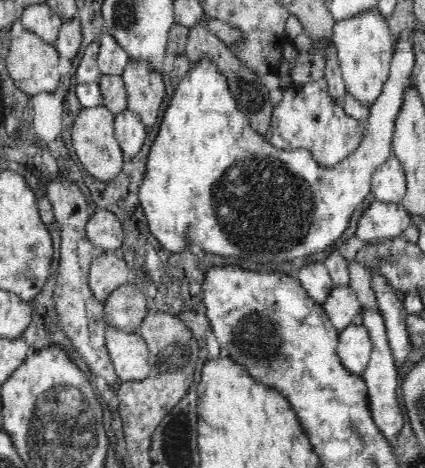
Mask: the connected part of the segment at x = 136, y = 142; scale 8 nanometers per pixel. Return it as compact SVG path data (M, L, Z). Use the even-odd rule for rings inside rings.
M125 108L115 114L113 125L120 149L123 150L123 158L129 160L136 156L147 135L143 119L135 111Z

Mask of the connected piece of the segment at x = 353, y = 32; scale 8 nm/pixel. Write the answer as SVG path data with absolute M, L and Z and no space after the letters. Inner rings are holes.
M376 11L361 13L351 20L336 21L332 44L336 46L337 60L346 91L355 102L370 107L381 96L391 68L394 42L390 34L389 20Z

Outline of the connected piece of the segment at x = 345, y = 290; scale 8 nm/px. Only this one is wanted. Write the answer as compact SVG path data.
M350 286L333 287L327 302L323 302L322 305L338 332L351 324L361 308L357 295Z

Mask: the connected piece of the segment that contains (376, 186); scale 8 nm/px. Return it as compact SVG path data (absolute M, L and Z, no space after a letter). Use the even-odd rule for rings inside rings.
M391 155L382 166L374 171L372 194L376 201L400 203L407 189L403 163Z

